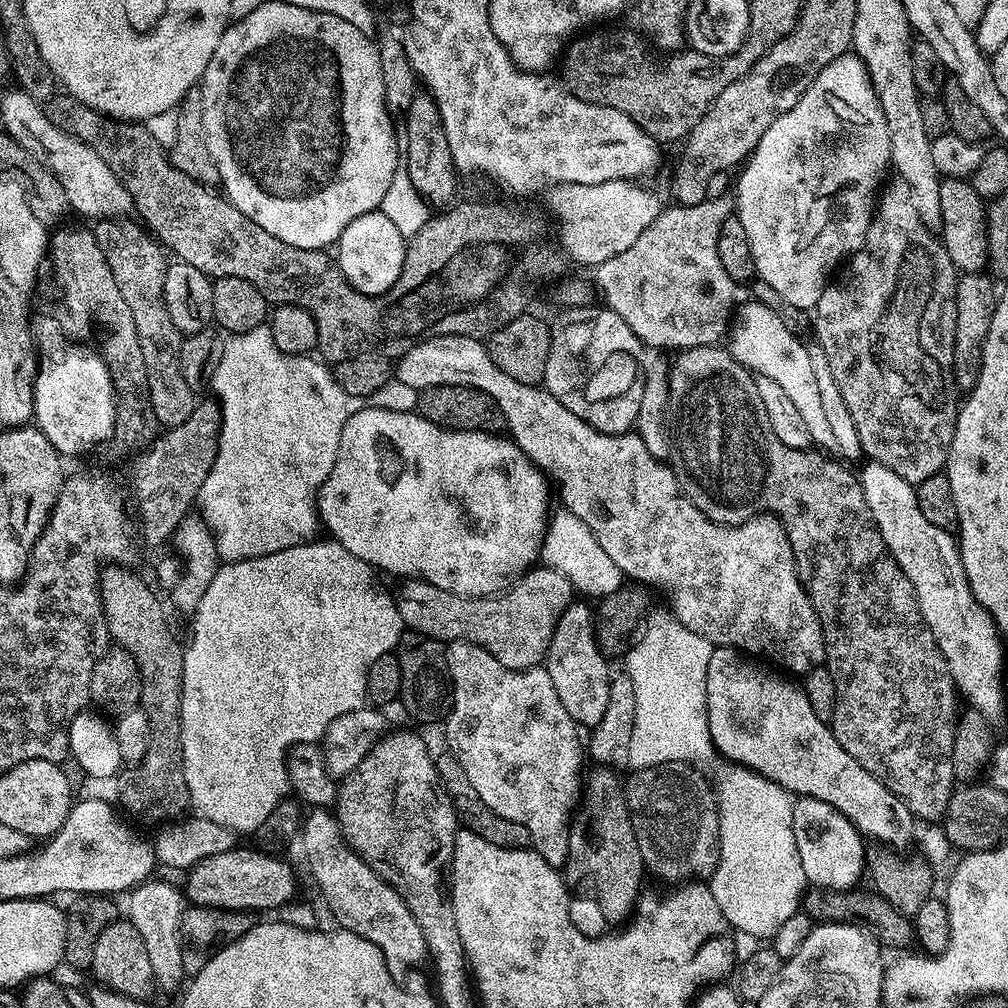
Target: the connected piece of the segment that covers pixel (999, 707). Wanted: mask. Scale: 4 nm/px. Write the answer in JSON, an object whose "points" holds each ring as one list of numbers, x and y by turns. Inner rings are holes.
{"points":[[875,462,865,463,865,468,858,472,862,486,862,494,866,506,872,512,874,522,882,534,888,547,888,553,898,562,902,574,910,578,910,586,914,586,914,594,918,598,918,606,922,610,922,618,926,626,930,626,930,634,934,634,934,642,938,642,938,650,948,663,948,669,956,683,959,695,964,696,971,707,982,714,989,722,1000,720,1004,716,1004,648,1002,637,992,620,992,615,979,604,970,590,966,572,962,566,958,540,949,529,934,526,918,510,918,498,913,484,906,478,898,478,890,466,882,466]]}

